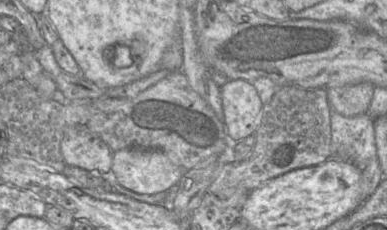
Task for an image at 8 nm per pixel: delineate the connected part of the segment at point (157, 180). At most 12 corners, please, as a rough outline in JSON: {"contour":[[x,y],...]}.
{"contour":[[160,150],[113,153],[111,172],[129,190],[173,190],[184,170]]}

